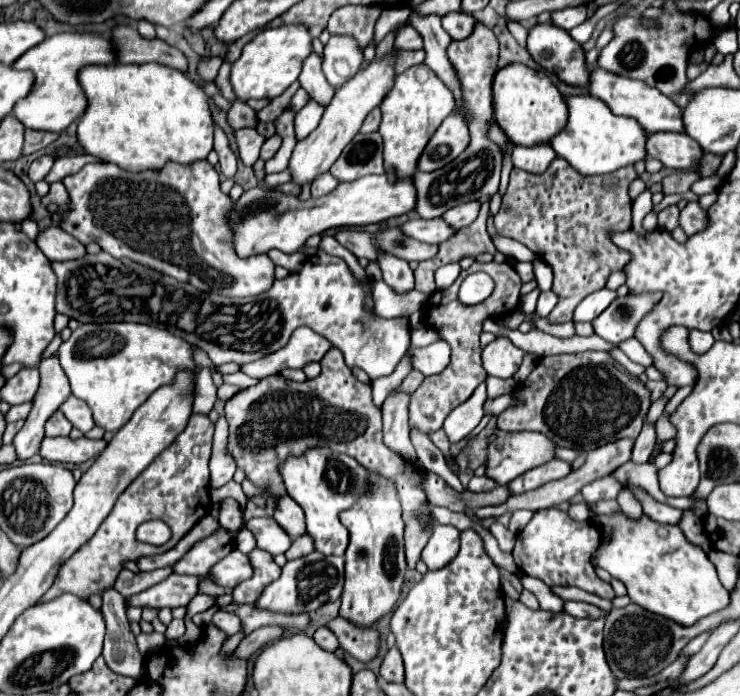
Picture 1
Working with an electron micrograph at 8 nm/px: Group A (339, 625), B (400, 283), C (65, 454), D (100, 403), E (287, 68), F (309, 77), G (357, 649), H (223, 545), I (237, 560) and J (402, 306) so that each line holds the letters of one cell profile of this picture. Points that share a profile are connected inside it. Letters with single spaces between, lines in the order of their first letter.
A G
B
C
D
E
F
H
I
J

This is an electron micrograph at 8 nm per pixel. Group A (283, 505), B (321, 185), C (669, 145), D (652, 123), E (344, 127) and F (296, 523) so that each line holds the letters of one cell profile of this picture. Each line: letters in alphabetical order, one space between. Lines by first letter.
A F
B
C
D
E

